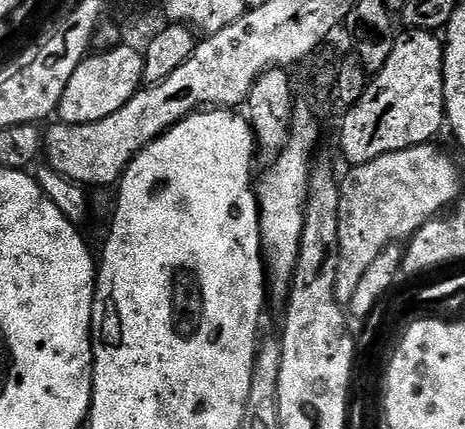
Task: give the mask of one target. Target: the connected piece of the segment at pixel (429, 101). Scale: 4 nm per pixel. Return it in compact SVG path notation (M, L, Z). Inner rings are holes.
M418 28L402 31L398 35L395 50L391 50L391 58L387 58L387 66L383 66L383 70L375 73L363 98L359 98L359 102L346 111L349 113L341 120L341 152L350 160L348 162L350 165L366 164L395 150L407 150L411 146L428 144L440 128L446 127L444 65L445 50L440 35L424 32Z

